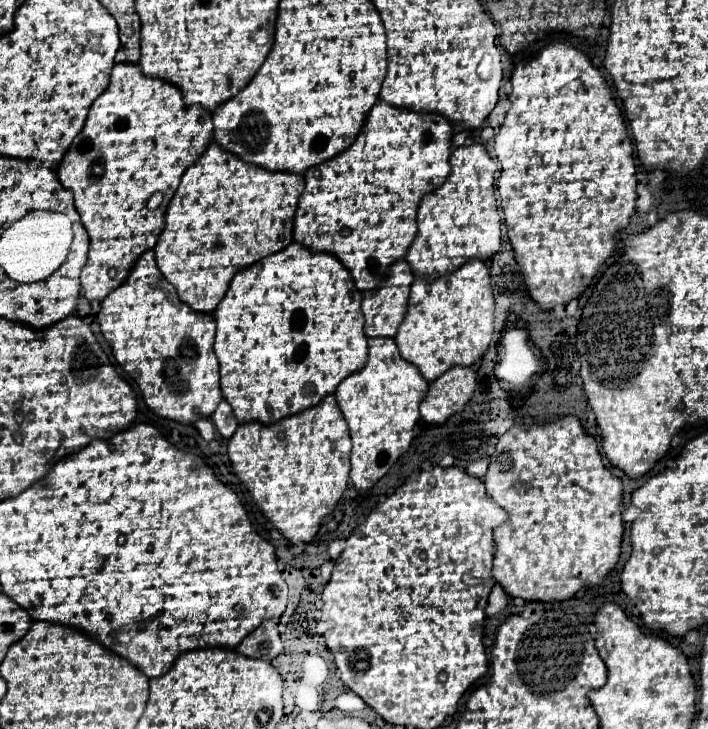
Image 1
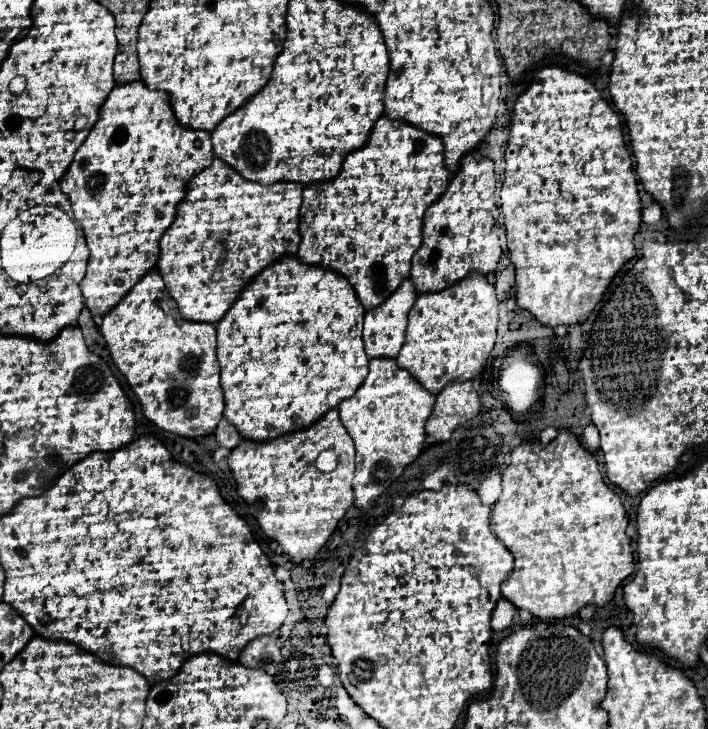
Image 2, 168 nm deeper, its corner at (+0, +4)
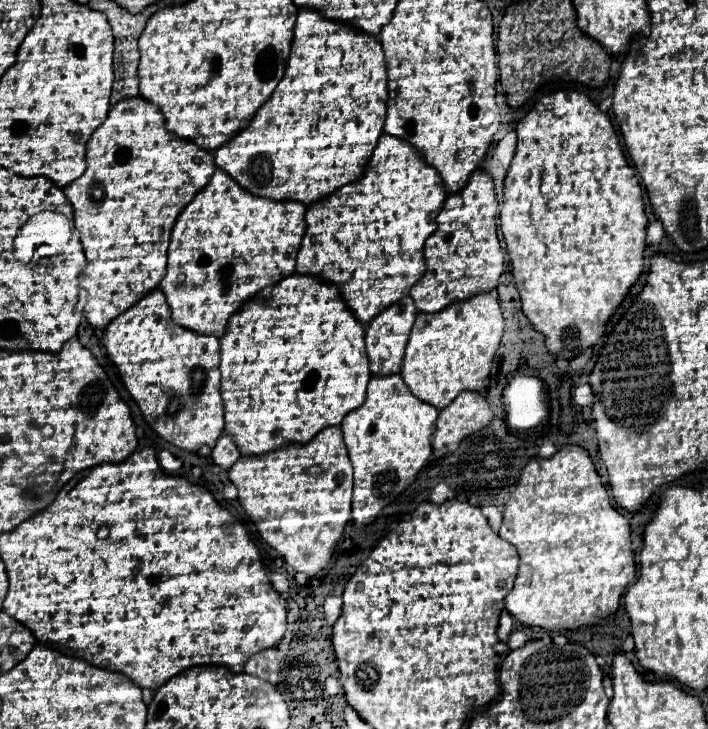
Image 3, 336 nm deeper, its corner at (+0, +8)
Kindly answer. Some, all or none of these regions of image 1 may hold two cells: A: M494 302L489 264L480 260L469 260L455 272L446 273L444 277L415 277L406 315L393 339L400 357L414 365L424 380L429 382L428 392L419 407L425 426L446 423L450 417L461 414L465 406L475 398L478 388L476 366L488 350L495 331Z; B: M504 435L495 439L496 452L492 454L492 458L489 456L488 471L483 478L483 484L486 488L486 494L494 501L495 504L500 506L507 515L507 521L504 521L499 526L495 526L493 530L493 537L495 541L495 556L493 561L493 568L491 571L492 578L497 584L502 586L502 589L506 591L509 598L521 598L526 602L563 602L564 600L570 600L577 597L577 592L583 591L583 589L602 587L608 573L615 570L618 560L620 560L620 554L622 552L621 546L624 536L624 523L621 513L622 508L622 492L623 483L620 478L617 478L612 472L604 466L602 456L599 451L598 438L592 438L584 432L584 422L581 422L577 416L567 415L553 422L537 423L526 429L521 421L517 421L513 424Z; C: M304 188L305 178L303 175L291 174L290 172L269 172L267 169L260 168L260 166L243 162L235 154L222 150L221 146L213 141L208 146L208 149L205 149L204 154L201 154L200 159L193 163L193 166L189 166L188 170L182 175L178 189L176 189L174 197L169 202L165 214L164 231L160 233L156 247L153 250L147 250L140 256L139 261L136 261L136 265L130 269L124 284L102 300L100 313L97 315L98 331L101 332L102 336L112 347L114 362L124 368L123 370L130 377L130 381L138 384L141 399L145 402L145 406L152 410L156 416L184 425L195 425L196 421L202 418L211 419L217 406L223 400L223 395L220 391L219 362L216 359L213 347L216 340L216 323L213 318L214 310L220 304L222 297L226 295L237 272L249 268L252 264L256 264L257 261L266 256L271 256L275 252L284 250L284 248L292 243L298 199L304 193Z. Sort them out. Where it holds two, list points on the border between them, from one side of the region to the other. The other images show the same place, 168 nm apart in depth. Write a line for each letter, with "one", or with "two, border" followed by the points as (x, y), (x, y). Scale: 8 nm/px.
A: two, border (475, 366), (452, 365), (429, 383)
B: one
C: two, border (153, 250), (157, 268), (175, 290), (177, 297), (193, 311), (212, 315)

